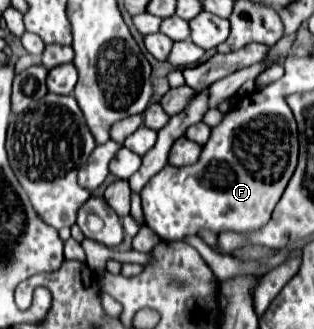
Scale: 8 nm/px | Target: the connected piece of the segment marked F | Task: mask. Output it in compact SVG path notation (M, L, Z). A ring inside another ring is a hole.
M265 88L251 94L245 94L235 108L223 114L223 120L211 128L211 136L201 150L201 156L195 164L189 166L165 166L159 174L149 180L149 186L141 190L141 204L145 224L159 234L163 240L183 240L185 236L199 234L201 228L213 230L217 234L225 230L249 232L259 230L271 218L275 204L279 202L287 186L287 166L291 152L291 136L295 134L295 166L297 166L297 124L291 108L285 104L287 90Z

